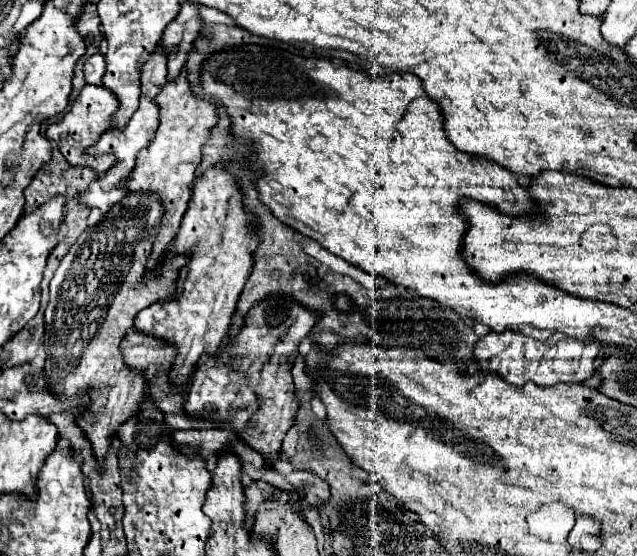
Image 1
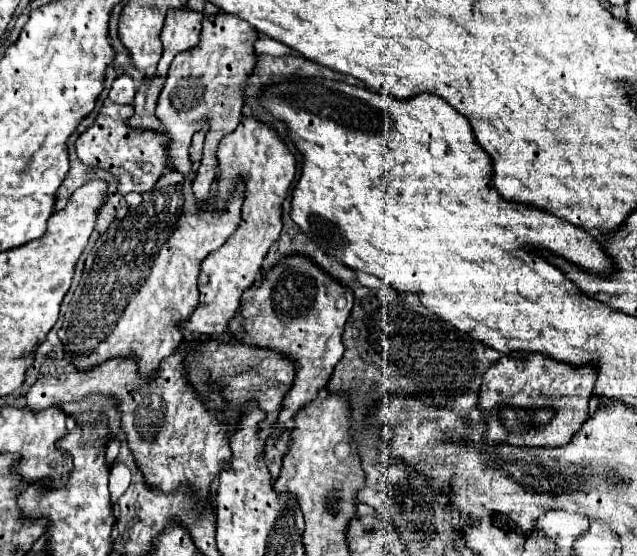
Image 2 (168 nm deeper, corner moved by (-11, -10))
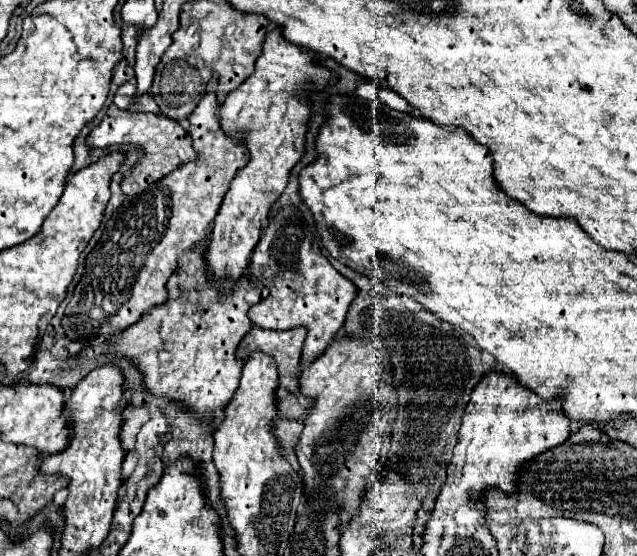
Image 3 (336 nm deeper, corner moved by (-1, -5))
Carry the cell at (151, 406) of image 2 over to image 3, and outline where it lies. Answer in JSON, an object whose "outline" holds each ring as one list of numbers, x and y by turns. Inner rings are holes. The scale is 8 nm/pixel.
{"outline":[[205,241,197,245,197,249,189,249,189,253,181,253,179,269,175,269,167,283,169,301,165,305,149,309,141,321,125,329,113,343,89,347,85,357,93,359,107,351,127,355,143,373,149,393,177,399,189,409,207,415,223,413,239,385,243,363,237,361,237,349,241,337,253,327,247,311,261,301,269,289,265,289,265,285,249,285,249,281,241,277,225,297,217,297,217,289,213,289,209,277,205,277,205,257,201,257,201,253,205,253]]}

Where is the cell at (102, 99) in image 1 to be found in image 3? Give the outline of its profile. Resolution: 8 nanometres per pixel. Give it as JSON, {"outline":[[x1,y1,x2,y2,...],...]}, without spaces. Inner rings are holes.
{"outline":[[111,105,101,121,99,127,93,129,93,133,89,135,87,143,91,147,109,147,109,145,123,145,123,143,135,143,141,145,145,149,145,157,135,165,131,177,125,177,121,183,121,189,125,195,133,197,143,193,151,183,163,179,165,175,169,175,173,169,179,169,181,165,195,161,199,155,193,149,193,139,189,137,189,133,173,119,163,117,163,115,153,115,153,113,131,113,131,111,123,111,117,109,115,105]]}

